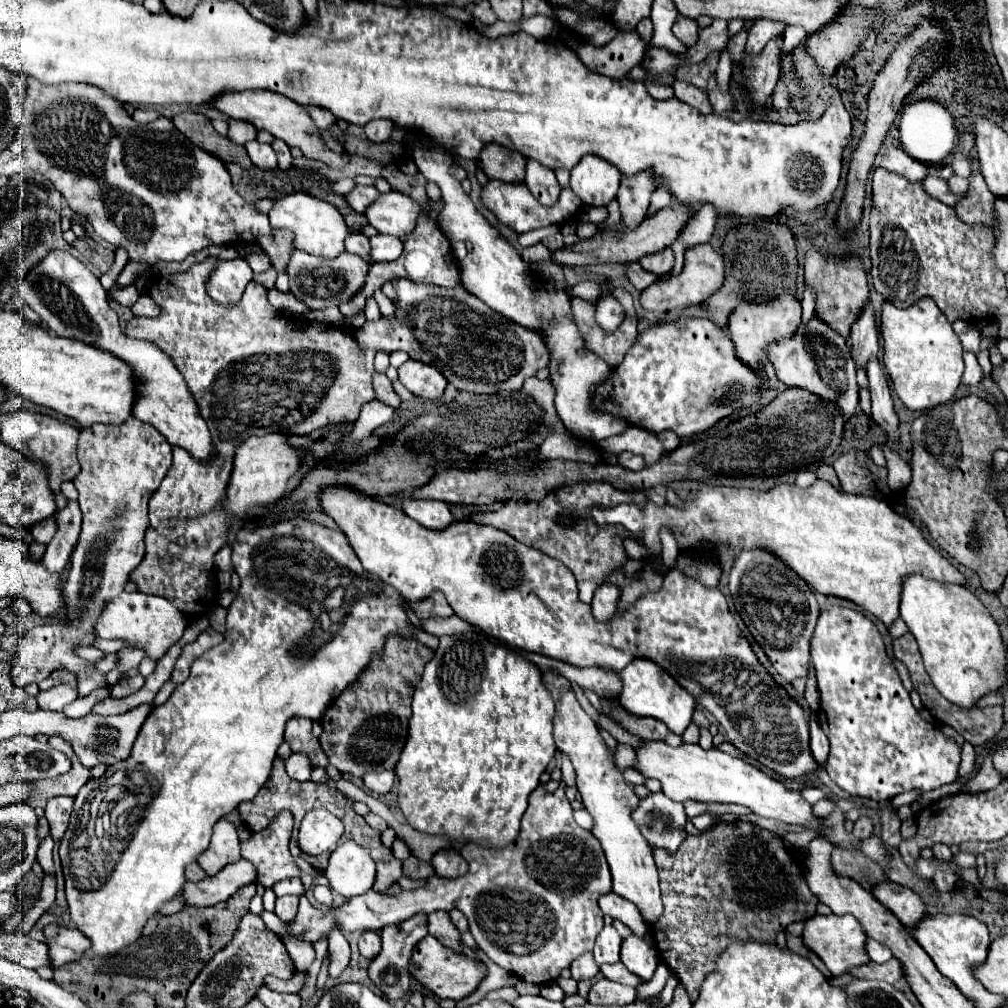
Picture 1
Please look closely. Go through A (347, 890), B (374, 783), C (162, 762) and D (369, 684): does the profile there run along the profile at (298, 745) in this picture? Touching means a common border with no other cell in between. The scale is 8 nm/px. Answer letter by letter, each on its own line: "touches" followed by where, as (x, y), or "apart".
A: apart
B: apart
C: touches (293, 718)
D: touches (323, 750)

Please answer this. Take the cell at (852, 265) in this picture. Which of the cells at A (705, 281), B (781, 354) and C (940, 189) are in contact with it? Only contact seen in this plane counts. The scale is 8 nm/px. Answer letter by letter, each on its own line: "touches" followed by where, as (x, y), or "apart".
A: apart
B: touches (830, 326)
C: apart

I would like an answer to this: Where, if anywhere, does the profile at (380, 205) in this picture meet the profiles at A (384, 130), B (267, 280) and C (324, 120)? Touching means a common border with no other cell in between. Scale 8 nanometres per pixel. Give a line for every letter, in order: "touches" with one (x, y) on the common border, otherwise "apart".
A: apart
B: apart
C: apart

